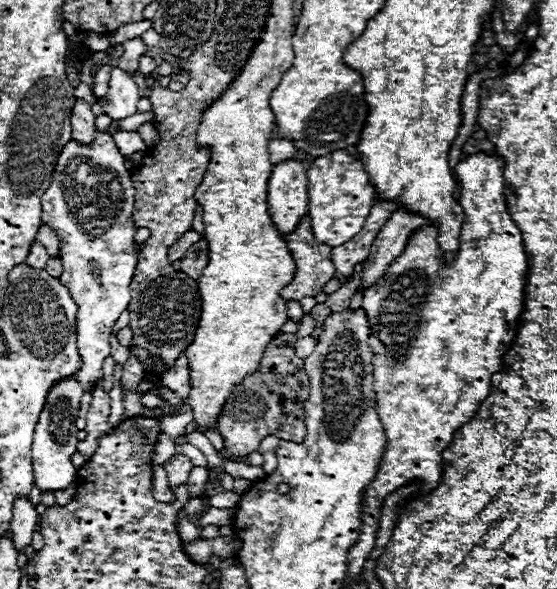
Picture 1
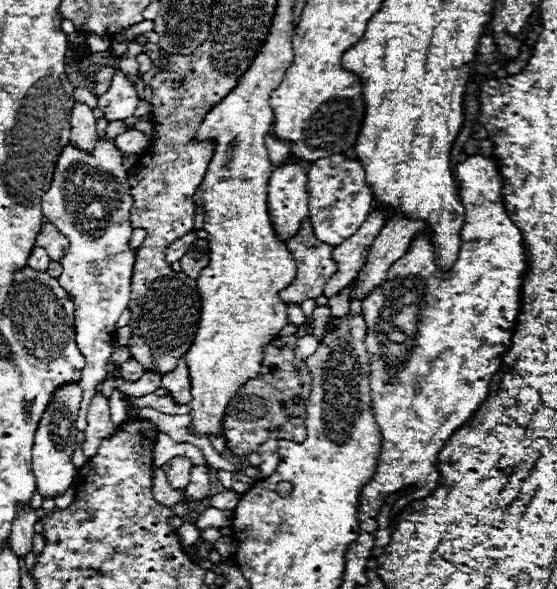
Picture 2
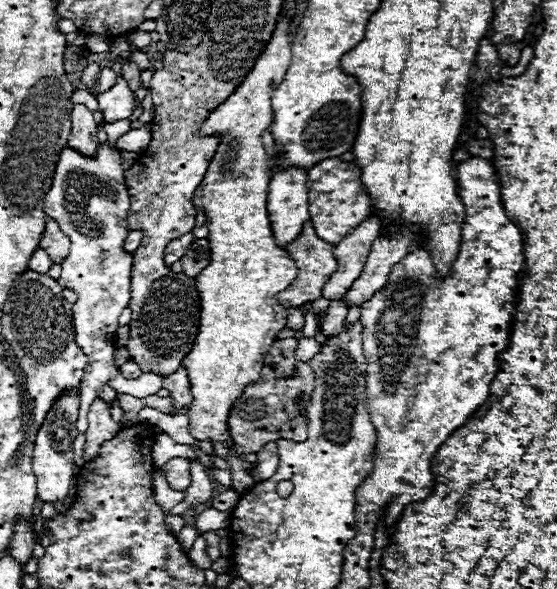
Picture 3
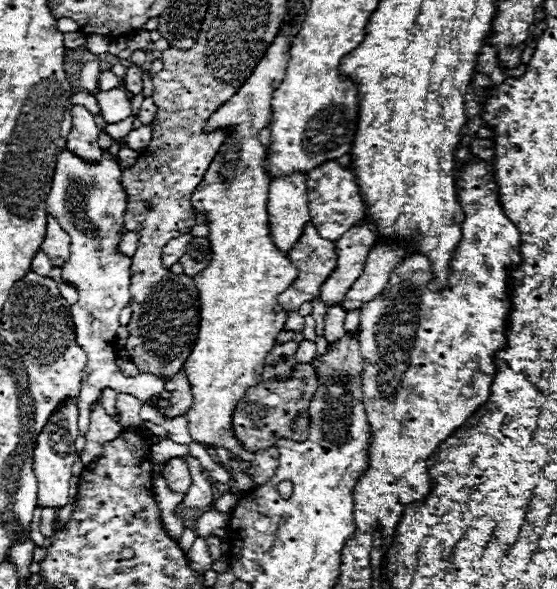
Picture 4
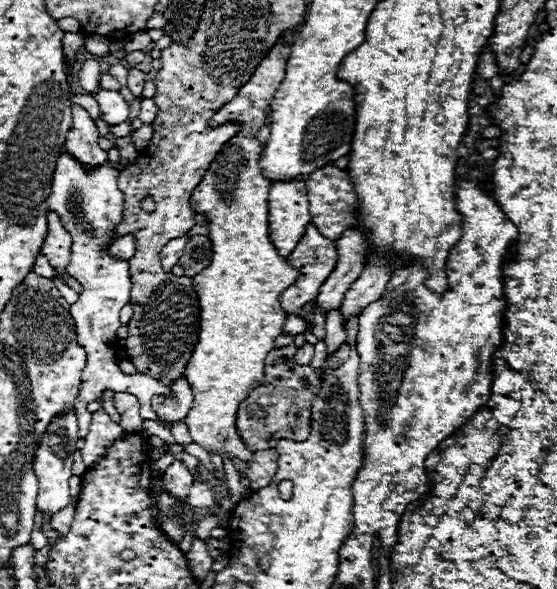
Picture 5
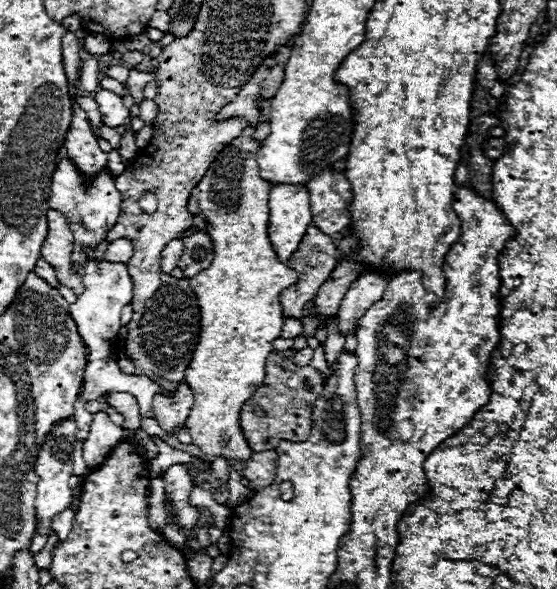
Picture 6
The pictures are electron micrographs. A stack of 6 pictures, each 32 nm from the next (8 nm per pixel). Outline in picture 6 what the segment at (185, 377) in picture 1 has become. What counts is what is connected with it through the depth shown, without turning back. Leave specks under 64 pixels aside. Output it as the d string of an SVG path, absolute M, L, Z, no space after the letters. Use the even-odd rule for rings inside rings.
M184 382L184 384L176 386L176 392L174 392L172 398L154 398L152 412L154 412L158 424L164 430L174 432L174 428L180 426L180 424L184 424L184 420L188 418L192 402L194 402L192 390Z

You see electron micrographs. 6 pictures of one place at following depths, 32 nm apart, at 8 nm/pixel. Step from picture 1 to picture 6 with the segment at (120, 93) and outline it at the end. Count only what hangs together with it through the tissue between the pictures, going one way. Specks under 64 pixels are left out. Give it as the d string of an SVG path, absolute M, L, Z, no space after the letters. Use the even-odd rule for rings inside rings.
M98 90L94 94L94 100L98 102L98 110L102 114L102 122L110 128L120 126L128 120L128 108L124 106L124 100L108 90Z

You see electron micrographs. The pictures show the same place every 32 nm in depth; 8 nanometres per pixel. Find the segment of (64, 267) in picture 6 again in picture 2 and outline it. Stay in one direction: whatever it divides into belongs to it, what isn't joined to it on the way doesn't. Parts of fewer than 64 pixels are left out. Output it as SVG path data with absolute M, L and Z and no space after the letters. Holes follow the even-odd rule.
M50 222L42 226L36 242L48 252L48 256L52 260L60 260L64 256L64 248L68 246L68 240Z

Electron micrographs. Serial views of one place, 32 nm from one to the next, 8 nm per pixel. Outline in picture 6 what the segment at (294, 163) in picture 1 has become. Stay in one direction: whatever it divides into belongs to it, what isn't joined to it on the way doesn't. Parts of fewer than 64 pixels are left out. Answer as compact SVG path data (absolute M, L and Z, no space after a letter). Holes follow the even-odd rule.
M276 184L276 186L271 186L268 206L268 235L271 244L274 244L276 254L280 256L280 260L288 262L290 256L292 256L292 252L298 248L302 236L306 234L306 228L312 224L308 190L306 190L304 184Z

